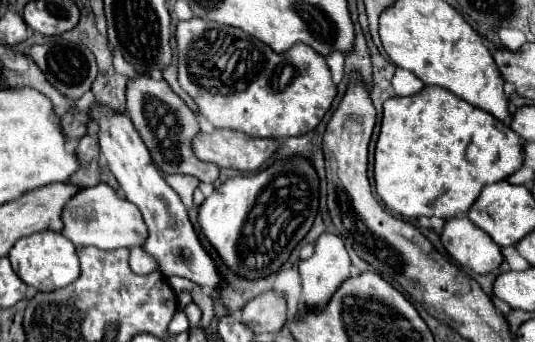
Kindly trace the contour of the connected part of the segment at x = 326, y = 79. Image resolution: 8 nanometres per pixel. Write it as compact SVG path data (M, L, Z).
M199 17L179 21L175 37L179 85L215 127L273 139L305 135L319 125L337 95L325 57L309 45L297 43L285 53L275 53L241 29Z

